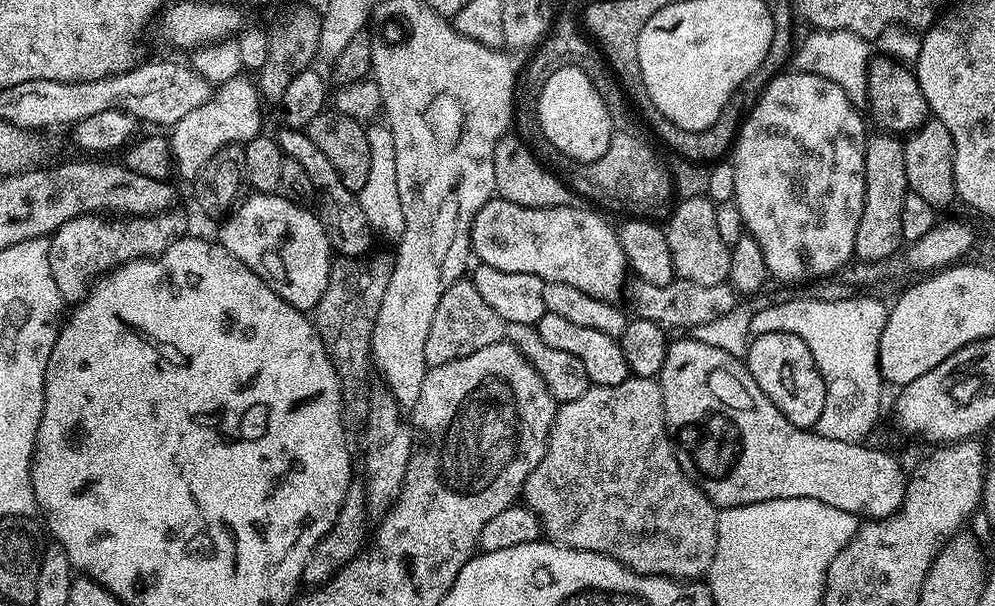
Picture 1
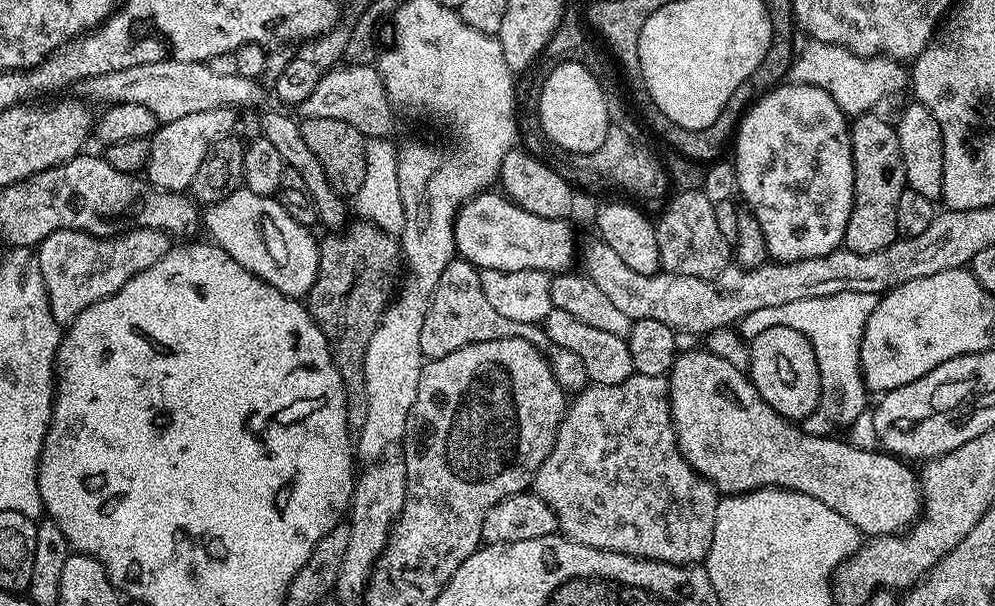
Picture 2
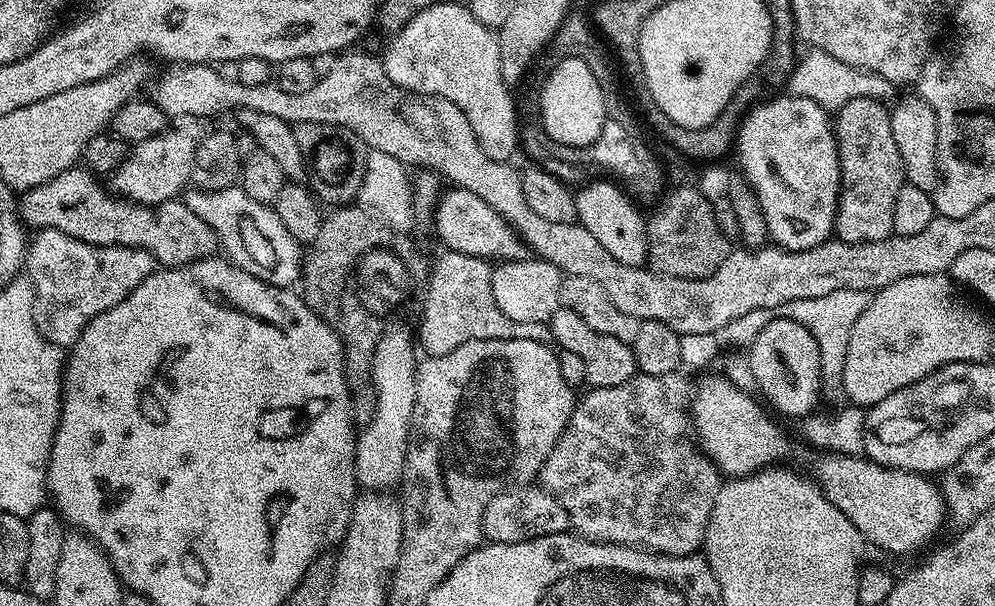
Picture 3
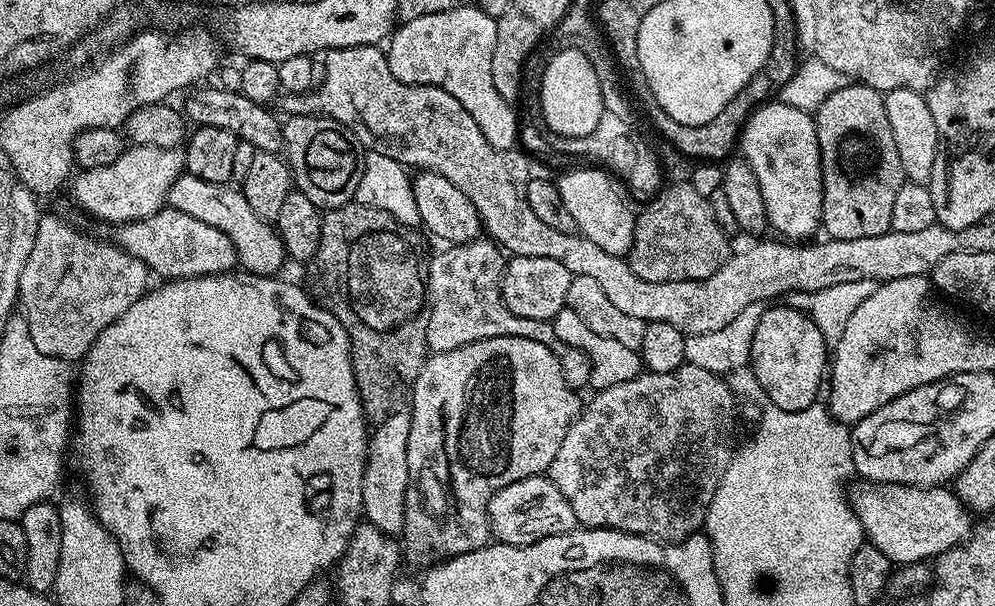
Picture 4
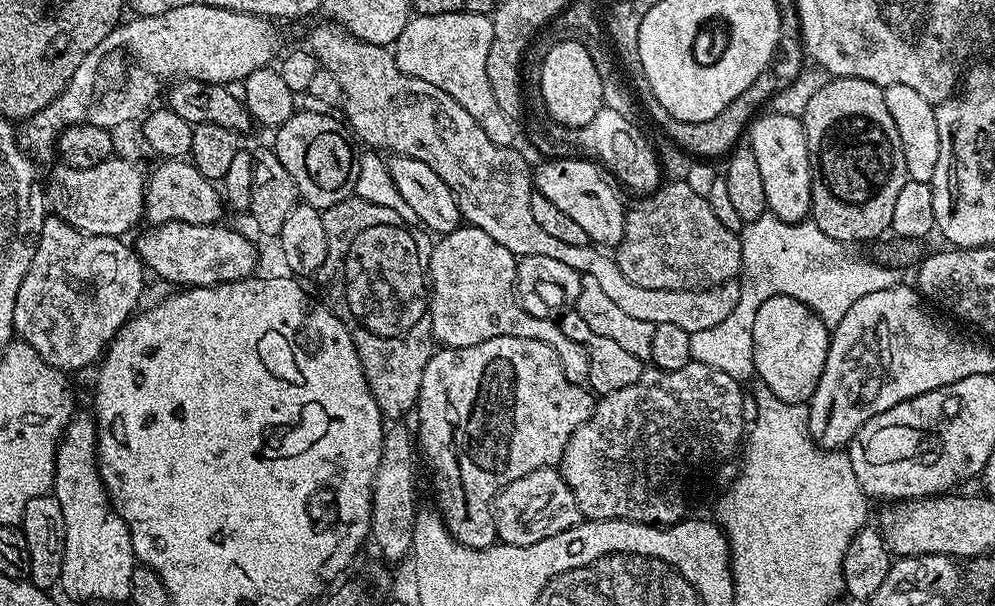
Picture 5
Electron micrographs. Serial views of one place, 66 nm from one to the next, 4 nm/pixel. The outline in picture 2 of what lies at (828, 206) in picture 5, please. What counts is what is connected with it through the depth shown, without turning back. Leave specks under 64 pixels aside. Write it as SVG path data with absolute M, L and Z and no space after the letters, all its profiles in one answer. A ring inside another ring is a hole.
M875 111L864 113L851 121L852 157L854 158L854 206L850 222L846 222L843 247L854 254L874 254L898 239L898 198L902 198L906 181L902 150L898 146L898 134L891 123L887 124Z

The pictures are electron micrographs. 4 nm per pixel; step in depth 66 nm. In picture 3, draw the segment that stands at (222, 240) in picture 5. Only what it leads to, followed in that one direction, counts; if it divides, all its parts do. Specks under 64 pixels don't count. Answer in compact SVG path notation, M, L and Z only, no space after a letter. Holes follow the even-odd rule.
M77 166L58 174L42 186L34 186L19 197L18 211L21 220L29 229L62 230L62 234L70 234L70 238L78 238L87 244L144 248L155 256L157 265L169 268L177 268L179 264L189 264L195 260L205 260L217 251L216 231L206 226L206 222L202 222L202 218L185 206L181 199L167 200L161 204L138 204L119 194L113 194L107 187L104 189L96 180L99 180L97 173L87 167Z

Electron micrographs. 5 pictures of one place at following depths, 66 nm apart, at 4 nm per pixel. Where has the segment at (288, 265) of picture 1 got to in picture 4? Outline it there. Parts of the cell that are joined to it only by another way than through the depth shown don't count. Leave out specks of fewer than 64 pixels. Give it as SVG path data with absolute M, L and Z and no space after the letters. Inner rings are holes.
M185 174L179 176L169 190L167 203L202 222L210 222L210 226L225 232L234 242L239 263L247 271L255 272L257 276L276 276L279 268L286 264L284 242L280 239L280 233L269 221L258 218L258 214L250 210L250 202L246 202L239 187L232 187L231 183L215 184Z

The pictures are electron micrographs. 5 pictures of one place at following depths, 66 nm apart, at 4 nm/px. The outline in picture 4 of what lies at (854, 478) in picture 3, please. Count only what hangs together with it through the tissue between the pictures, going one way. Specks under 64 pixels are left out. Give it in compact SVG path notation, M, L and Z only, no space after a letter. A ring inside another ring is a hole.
M856 483L850 488L850 503L858 522L864 527L867 543L880 550L893 565L931 561L946 550L963 544L974 531L973 513L960 503L951 487Z

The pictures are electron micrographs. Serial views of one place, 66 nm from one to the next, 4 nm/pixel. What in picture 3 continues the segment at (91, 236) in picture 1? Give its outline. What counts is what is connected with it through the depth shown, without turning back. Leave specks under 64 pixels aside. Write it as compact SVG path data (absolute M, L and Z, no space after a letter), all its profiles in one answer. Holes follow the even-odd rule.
M42 228L35 233L36 236L31 237L30 243L26 248L26 275L31 280L33 286L36 287L36 325L40 328L41 334L52 344L61 346L71 346L82 334L84 327L92 321L98 314L102 314L106 310L110 310L114 306L118 306L118 302L122 302L129 294L144 281L151 272L157 271L158 265L155 256L146 251L144 248L127 248L126 246L98 246L97 244L87 244L78 238L70 238L70 234L62 234L62 230L54 230L53 228Z

